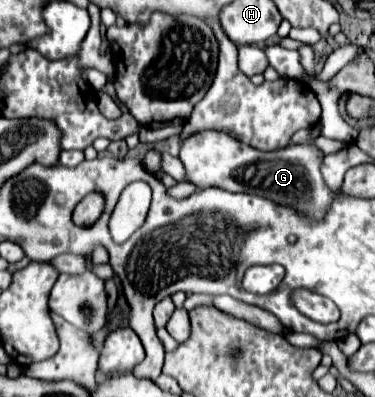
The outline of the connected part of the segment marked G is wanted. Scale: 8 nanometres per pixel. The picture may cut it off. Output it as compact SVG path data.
M217 130L197 132L181 144L179 152L179 160L185 168L185 180L195 184L199 190L217 186L229 192L263 196L309 218L325 216L333 202L333 192L325 188L325 180L319 170L323 156L325 154L315 144L289 144L277 152L261 152Z

